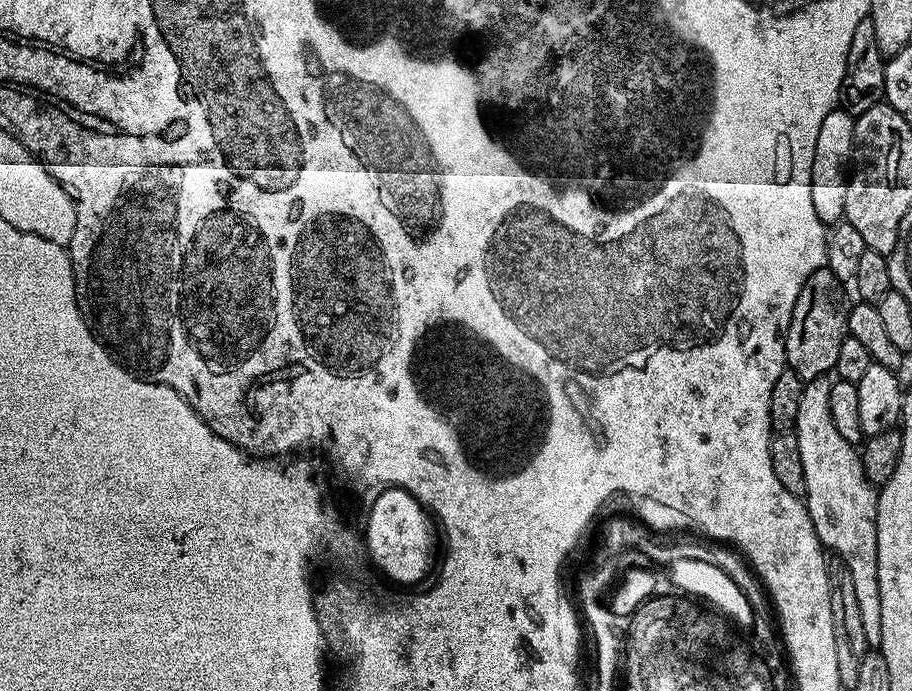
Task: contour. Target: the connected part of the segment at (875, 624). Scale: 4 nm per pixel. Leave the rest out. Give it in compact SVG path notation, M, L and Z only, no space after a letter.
M819 376L807 381L802 390L802 403L798 405L798 422L794 431L798 438L798 450L802 453L802 470L806 470L806 490L804 491L803 499L807 503L808 513L814 522L814 530L818 534L820 543L824 545L829 553L835 554L839 559L843 560L844 565L847 566L854 578L854 594L858 594L858 607L862 609L862 630L866 630L866 642L868 645L876 646L879 645L882 638L882 598L880 597L880 587L878 586L878 530L876 529L876 501L878 499L878 492L864 473L864 467L860 461L860 452L850 442L846 442L846 438L842 438L842 434L838 434L838 430L833 428L834 418L830 418L831 385L832 380L828 376Z

